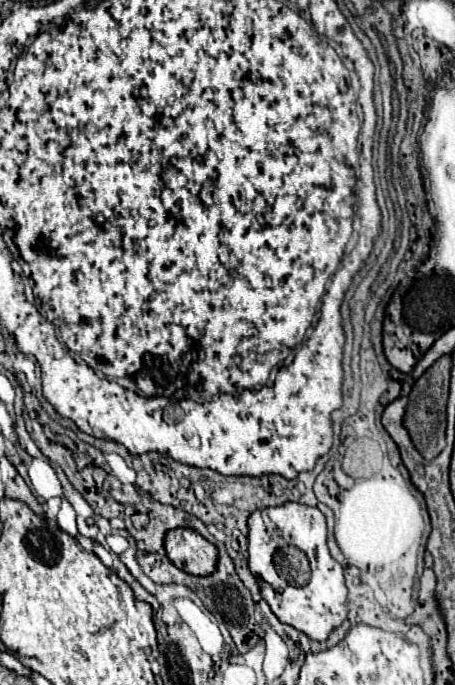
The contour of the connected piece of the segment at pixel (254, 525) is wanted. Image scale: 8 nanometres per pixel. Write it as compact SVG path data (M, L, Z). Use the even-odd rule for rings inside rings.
M284 504L278 508L256 510L248 518L248 562L258 580L260 592L276 618L300 632L310 640L324 642L348 616L348 590L344 584L342 566L330 556L326 546L326 520L318 508L306 504Z

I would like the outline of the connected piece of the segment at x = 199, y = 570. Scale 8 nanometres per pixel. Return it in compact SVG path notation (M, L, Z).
M190 528L168 532L166 552L180 570L194 576L208 576L218 564L218 548Z

